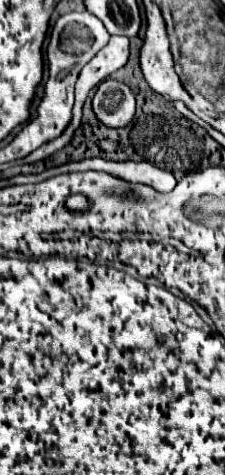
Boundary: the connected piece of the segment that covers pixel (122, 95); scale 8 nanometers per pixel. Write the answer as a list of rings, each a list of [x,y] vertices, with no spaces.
[[[108,79],[96,89],[92,109],[102,125],[110,129],[126,127],[134,119],[134,93],[126,83]]]

